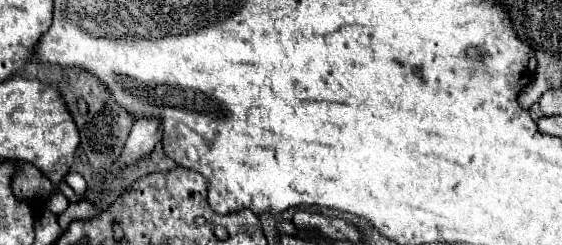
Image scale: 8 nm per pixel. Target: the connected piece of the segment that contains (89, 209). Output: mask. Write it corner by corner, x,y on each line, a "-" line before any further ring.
83,200
71,202
69,208
63,214
59,214
59,224
63,228
67,228
69,222
73,222
73,220
81,220
83,216
97,216
97,214
99,214
99,208
95,204
89,204
89,202
83,202

